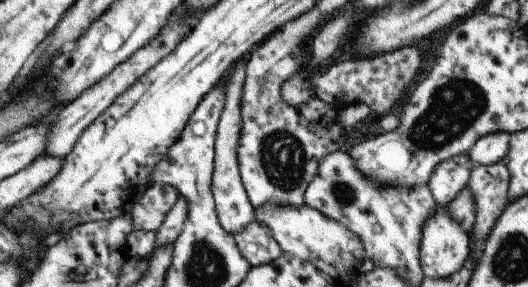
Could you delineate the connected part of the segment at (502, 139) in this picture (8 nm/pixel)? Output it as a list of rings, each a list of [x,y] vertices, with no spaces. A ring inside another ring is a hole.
[[[494,132],[480,136],[469,149],[467,156],[478,165],[490,165],[506,156],[510,133]]]

